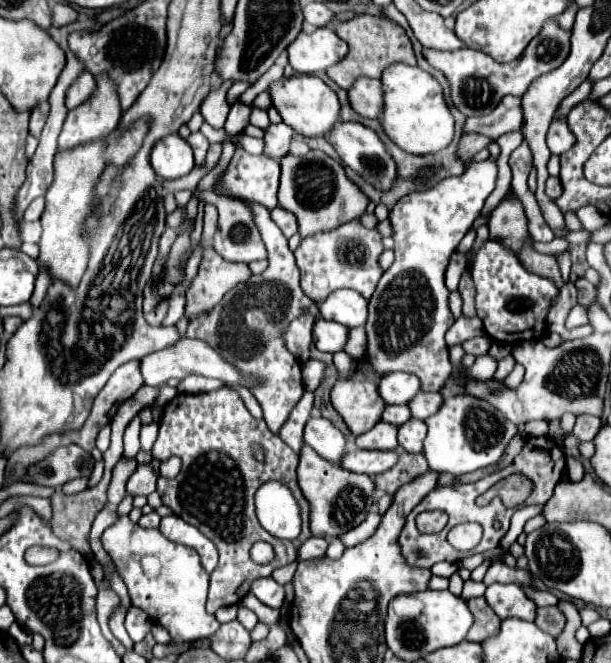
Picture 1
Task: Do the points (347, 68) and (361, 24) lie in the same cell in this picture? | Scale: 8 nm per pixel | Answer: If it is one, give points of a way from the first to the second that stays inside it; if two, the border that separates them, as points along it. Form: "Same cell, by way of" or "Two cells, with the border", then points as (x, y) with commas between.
Same cell, by way of (363, 49)

